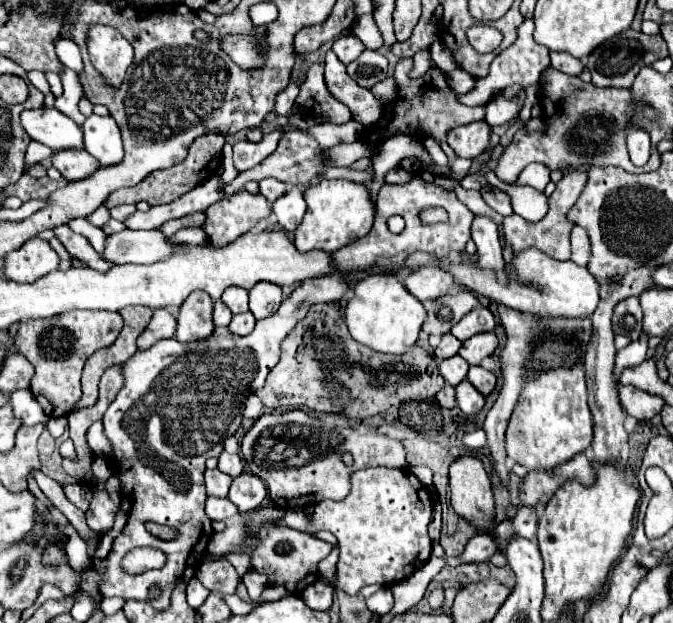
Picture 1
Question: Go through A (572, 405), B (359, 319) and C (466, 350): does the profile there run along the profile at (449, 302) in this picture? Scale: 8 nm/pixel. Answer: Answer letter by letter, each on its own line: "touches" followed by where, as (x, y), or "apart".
A: apart
B: touches (425, 317)
C: apart

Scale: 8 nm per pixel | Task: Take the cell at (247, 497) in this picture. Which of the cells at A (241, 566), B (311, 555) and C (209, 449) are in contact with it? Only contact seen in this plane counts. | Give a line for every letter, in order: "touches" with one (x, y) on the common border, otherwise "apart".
A: apart
B: apart
C: apart

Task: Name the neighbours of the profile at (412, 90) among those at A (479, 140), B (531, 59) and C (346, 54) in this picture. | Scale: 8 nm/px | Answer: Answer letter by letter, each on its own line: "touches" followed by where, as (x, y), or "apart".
A: touches (460, 126)
B: touches (468, 105)
C: apart

